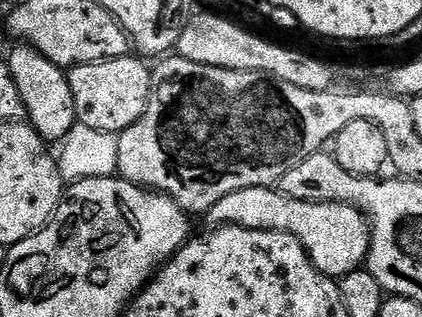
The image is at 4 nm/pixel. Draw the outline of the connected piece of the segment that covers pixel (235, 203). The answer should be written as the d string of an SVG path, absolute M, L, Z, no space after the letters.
M270 186L230 192L230 196L222 196L222 200L208 210L206 218L212 221L213 227L241 226L286 232L303 244L319 274L337 280L361 269L367 263L368 249L372 247L372 227L356 206L347 206L344 202L303 202Z

